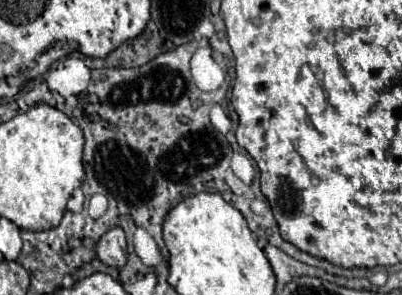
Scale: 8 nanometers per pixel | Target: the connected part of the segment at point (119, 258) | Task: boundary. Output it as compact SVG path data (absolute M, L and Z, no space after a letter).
M121 227L109 229L97 245L97 257L109 267L125 267L127 263L127 239Z

